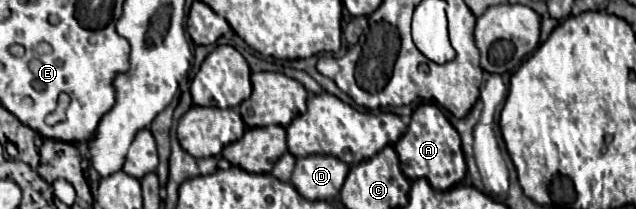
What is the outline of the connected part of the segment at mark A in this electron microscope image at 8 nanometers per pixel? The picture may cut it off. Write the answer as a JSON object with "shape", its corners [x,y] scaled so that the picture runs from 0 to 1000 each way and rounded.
{"shape":[[[664,498],[651,526],[638,641],[619,689],[619,708],[629,756],[629,804],[635,842],[642,842],[642,861],[670,852],[679,900],[708,909],[733,842],[733,775],[723,699],[723,651],[686,498]]]}

